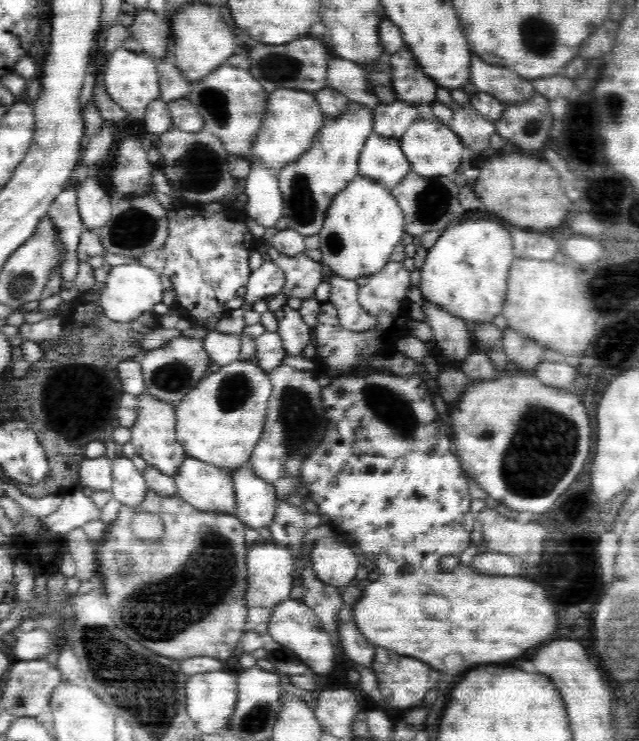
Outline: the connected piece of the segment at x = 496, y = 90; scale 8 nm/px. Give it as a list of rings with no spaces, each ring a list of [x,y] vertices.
[[[472,56],[470,82],[478,91],[486,92],[506,105],[515,105],[536,95],[530,79],[522,78],[512,69],[488,64]]]

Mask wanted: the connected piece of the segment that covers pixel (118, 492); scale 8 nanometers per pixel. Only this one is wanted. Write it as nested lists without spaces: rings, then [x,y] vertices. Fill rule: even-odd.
[[[116,452],[112,461],[112,497],[124,506],[136,508],[144,502],[148,494],[148,486],[144,476],[137,470],[130,457]]]

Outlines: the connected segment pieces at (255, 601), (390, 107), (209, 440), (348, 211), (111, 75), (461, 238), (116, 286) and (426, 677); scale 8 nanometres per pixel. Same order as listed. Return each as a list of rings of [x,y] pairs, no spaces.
[[[261,541],[254,543],[246,553],[248,608],[274,608],[283,600],[290,599],[292,582],[294,582],[294,566],[296,566],[296,557],[299,553],[284,545]]]
[[[396,99],[372,108],[373,133],[400,139],[418,119],[418,105]]]
[[[246,359],[235,360],[220,367],[217,372],[207,374],[176,406],[176,440],[188,457],[224,468],[233,472],[248,465],[250,455],[258,444],[266,422],[267,404],[272,396],[269,372],[257,362]]]
[[[362,175],[353,178],[343,191],[332,197],[317,234],[322,252],[321,262],[330,266],[334,274],[347,279],[373,275],[390,261],[394,246],[404,236],[404,213],[398,201],[390,189]]]
[[[118,48],[106,62],[104,68],[104,88],[108,96],[122,109],[128,111],[129,117],[139,120],[144,118],[149,104],[159,98],[160,85],[158,82],[157,60],[146,53],[136,53],[126,48]]]
[[[490,218],[460,221],[453,228],[443,230],[436,242],[427,249],[425,262],[419,268],[421,272],[419,288],[423,300],[444,308],[451,315],[466,322],[490,322],[501,314],[508,288],[506,280],[514,259],[511,231],[506,223]]]
[[[141,263],[122,264],[122,266],[112,267],[108,272],[99,303],[103,308],[104,317],[116,322],[128,322],[146,310],[152,310],[155,304],[162,302],[162,294],[160,276],[153,269],[143,266]]]
[[[376,648],[376,660],[374,660],[374,666],[371,669],[376,672],[382,696],[388,700],[388,706],[394,708],[410,708],[410,706],[420,704],[426,698],[428,690],[432,690],[442,676],[440,672],[424,666],[420,660],[410,660],[410,658],[398,656],[390,650],[384,650],[384,648]]]

